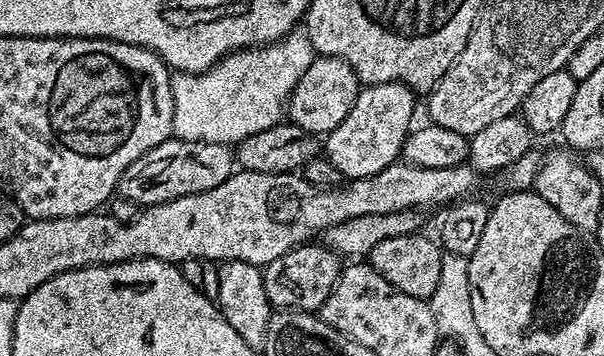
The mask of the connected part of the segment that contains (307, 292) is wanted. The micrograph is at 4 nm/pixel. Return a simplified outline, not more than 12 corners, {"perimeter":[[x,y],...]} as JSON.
{"perimeter":[[304,243],[264,266],[272,308],[318,312],[343,261]]}

